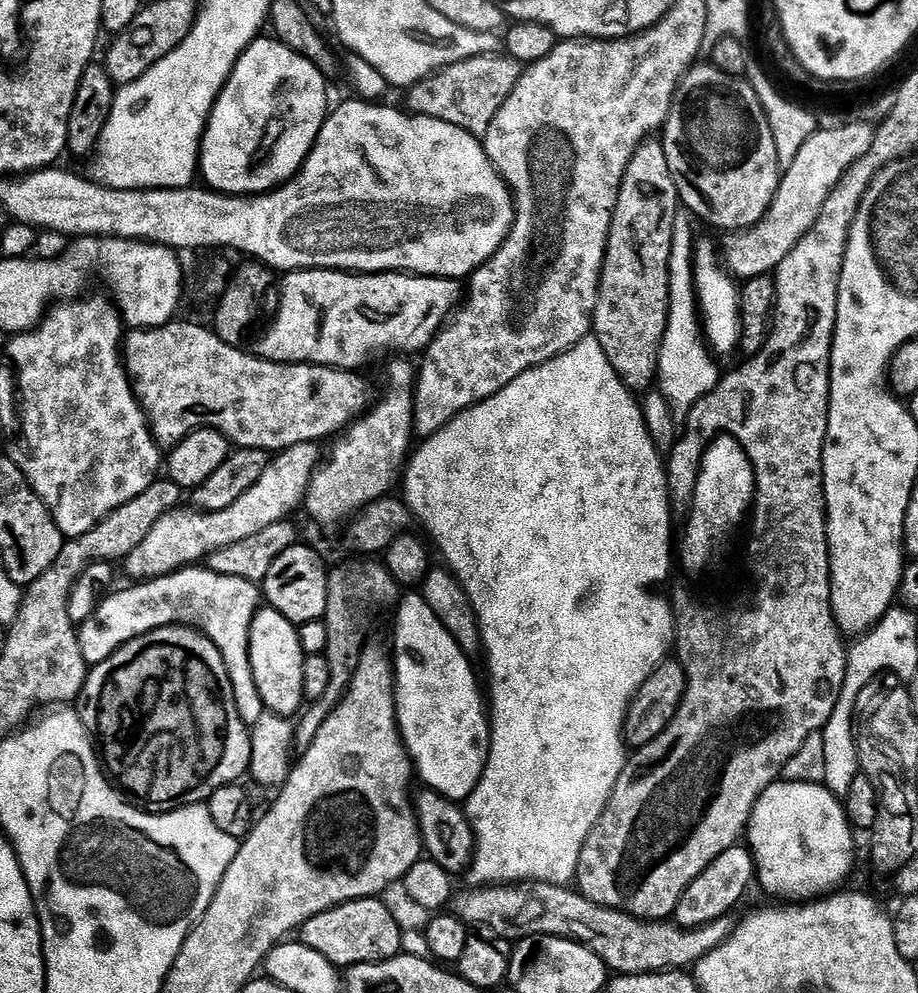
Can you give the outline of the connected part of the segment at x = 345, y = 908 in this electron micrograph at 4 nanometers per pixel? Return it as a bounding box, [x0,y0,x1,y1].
[298,898,401,970]

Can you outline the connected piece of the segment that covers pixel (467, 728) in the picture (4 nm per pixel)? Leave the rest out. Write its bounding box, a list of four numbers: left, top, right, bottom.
[394,590,492,802]

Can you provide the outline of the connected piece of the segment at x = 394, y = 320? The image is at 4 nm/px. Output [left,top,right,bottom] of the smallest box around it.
[254,268,456,370]

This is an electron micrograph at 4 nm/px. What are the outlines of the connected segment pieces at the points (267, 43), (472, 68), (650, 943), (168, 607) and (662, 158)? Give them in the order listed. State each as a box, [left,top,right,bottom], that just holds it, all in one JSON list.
[[198,38,330,196],[407,54,522,138],[454,880,737,976],[78,566,265,726],[592,138,681,389]]

